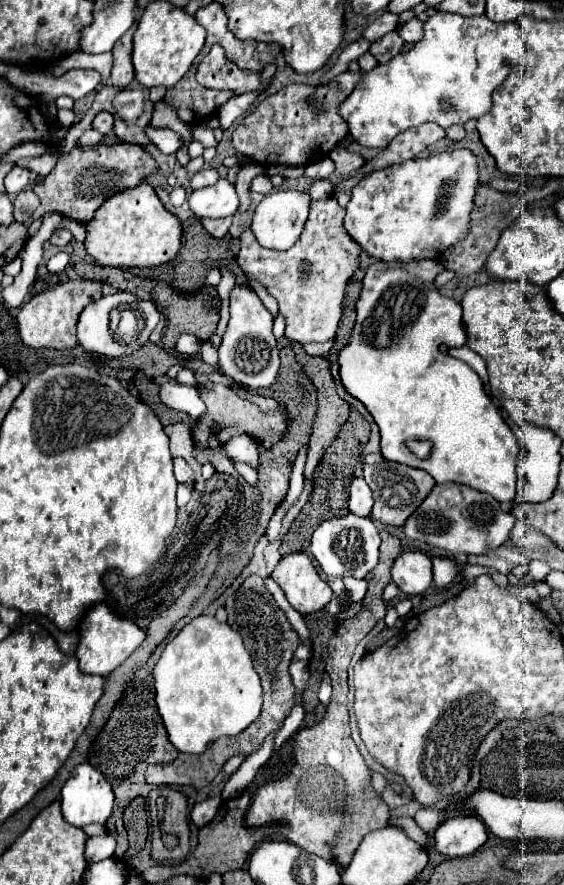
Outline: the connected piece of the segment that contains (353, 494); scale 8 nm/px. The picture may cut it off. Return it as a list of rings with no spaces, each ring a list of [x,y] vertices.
[[[355,475],[349,485],[349,513],[367,517],[371,513],[371,507],[373,507],[371,489],[361,475]]]

